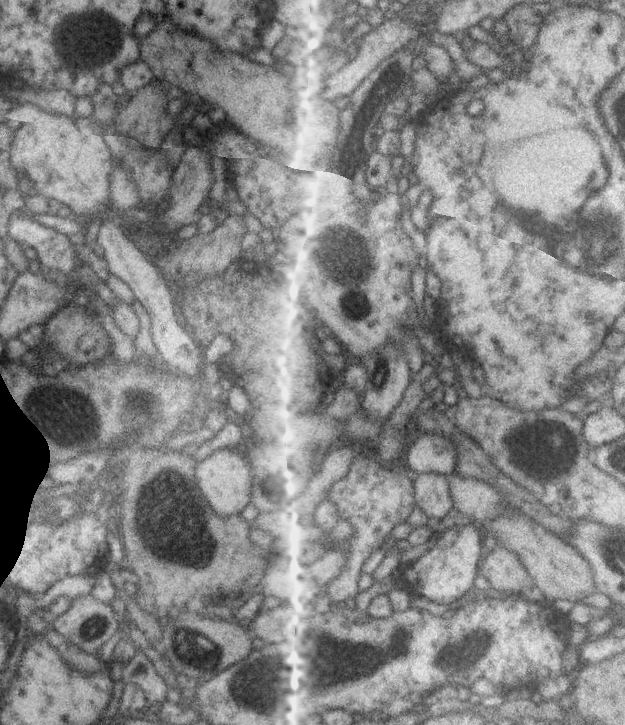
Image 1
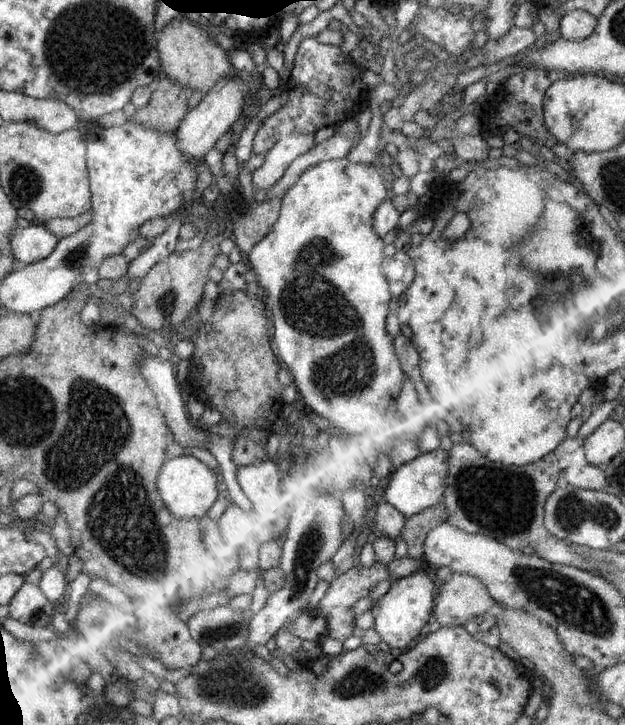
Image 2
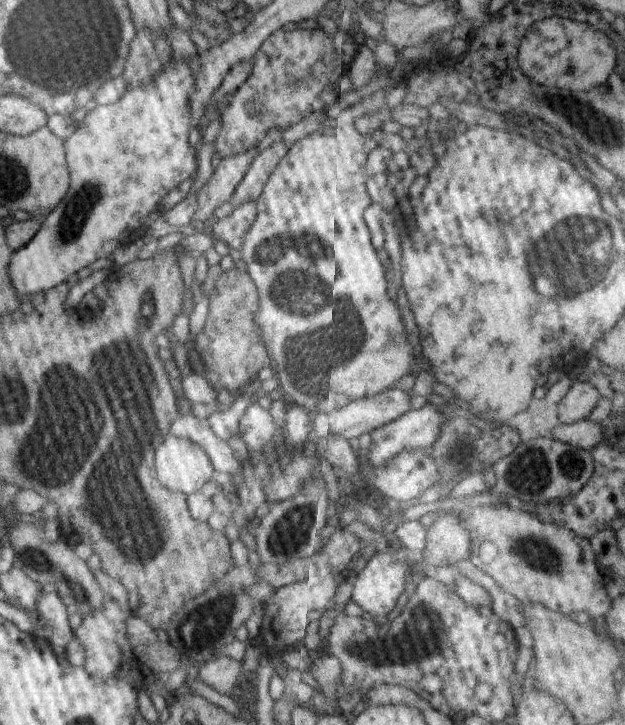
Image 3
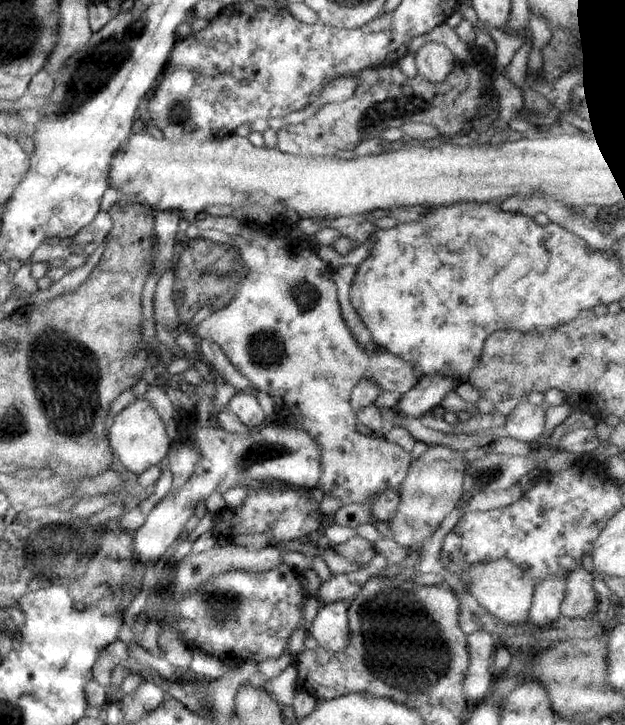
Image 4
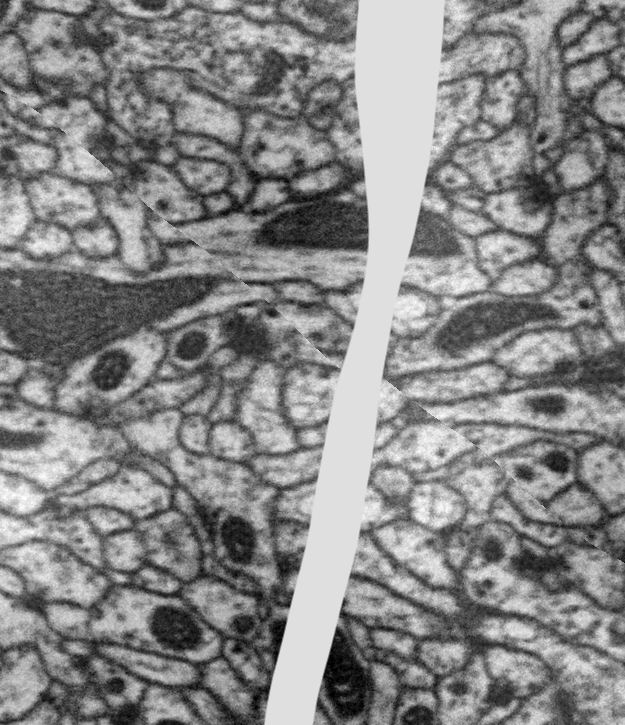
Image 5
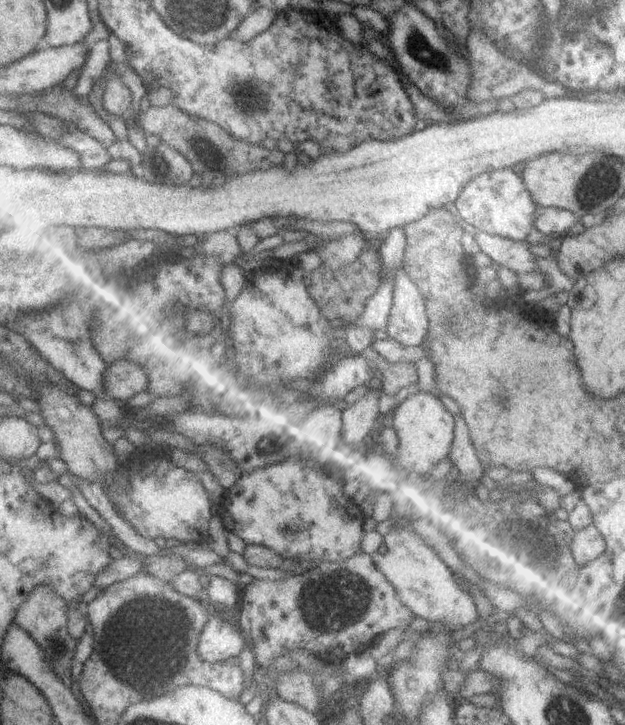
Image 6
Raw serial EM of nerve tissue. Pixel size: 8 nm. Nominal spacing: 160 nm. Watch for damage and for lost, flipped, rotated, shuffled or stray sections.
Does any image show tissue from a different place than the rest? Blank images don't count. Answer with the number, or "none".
5

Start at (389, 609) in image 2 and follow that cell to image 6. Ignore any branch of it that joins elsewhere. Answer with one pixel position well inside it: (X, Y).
(218, 642)

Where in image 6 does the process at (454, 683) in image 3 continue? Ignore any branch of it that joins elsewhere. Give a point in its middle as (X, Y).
(146, 634)

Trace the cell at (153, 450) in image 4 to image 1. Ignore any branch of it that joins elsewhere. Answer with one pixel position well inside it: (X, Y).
(225, 479)

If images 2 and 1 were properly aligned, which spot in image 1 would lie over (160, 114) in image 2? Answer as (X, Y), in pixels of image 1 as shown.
(153, 99)

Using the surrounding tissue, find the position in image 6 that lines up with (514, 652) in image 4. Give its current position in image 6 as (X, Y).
(48, 661)

